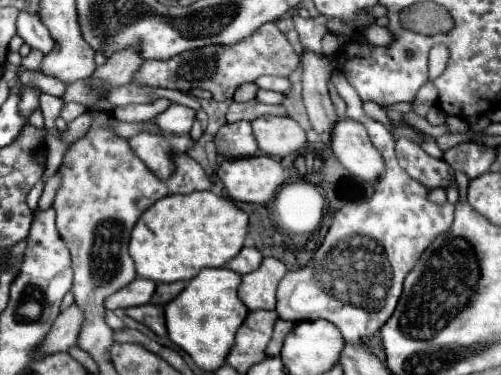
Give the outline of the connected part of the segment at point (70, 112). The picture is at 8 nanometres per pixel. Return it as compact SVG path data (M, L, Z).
M65 103L65 107L61 109L61 117L69 123L69 121L73 121L75 117L79 117L81 113L85 113L87 109L83 107L83 105L77 105L77 103Z

